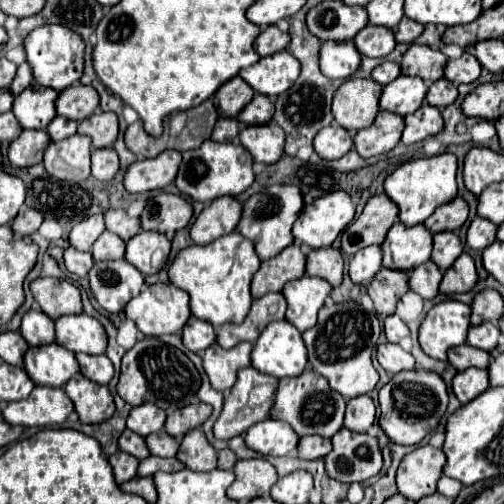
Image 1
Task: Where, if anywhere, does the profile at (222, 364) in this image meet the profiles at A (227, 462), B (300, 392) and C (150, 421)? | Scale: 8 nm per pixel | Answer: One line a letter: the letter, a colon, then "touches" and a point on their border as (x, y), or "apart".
A: apart
B: apart
C: apart

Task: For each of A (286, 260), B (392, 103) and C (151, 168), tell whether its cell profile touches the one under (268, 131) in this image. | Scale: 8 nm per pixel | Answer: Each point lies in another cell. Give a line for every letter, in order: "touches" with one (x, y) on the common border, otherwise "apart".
A: apart
B: apart
C: apart

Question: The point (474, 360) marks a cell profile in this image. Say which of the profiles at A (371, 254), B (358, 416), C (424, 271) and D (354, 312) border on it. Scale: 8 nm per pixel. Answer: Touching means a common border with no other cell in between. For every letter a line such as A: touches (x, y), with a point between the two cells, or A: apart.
A: apart
B: apart
C: apart
D: apart

